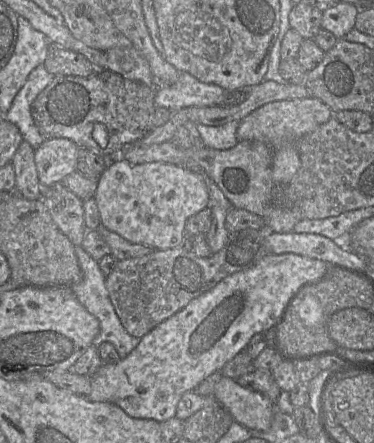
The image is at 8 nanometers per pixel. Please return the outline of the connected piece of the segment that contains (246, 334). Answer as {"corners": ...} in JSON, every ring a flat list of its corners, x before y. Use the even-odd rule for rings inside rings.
{"corners":[[284,253,284,254,269,254,263,257,257,264,253,267,233,273,223,280,221,280,216,286,211,290,203,293,202,295,191,300,186,307,175,313,173,316,164,320,162,323,154,327,150,332,145,334,138,345,131,351,131,353,120,359,116,363,106,363,103,364,100,369,90,377,91,391,87,398,90,401,95,402,111,402,122,408,129,416,139,419,153,419,158,422,167,421,176,416,176,409,180,398,185,392,193,391,204,379,212,375,214,372,220,371,222,367,230,361,239,352,245,349,246,345,253,337,253,335,258,333,267,332,269,329,274,328,277,323,281,320,285,309,290,303,291,299,297,294,297,292,306,284,313,282,315,280,321,279,327,274,331,273,332,270,336,268,335,265,329,265,328,263,301,256,298,254]]}

